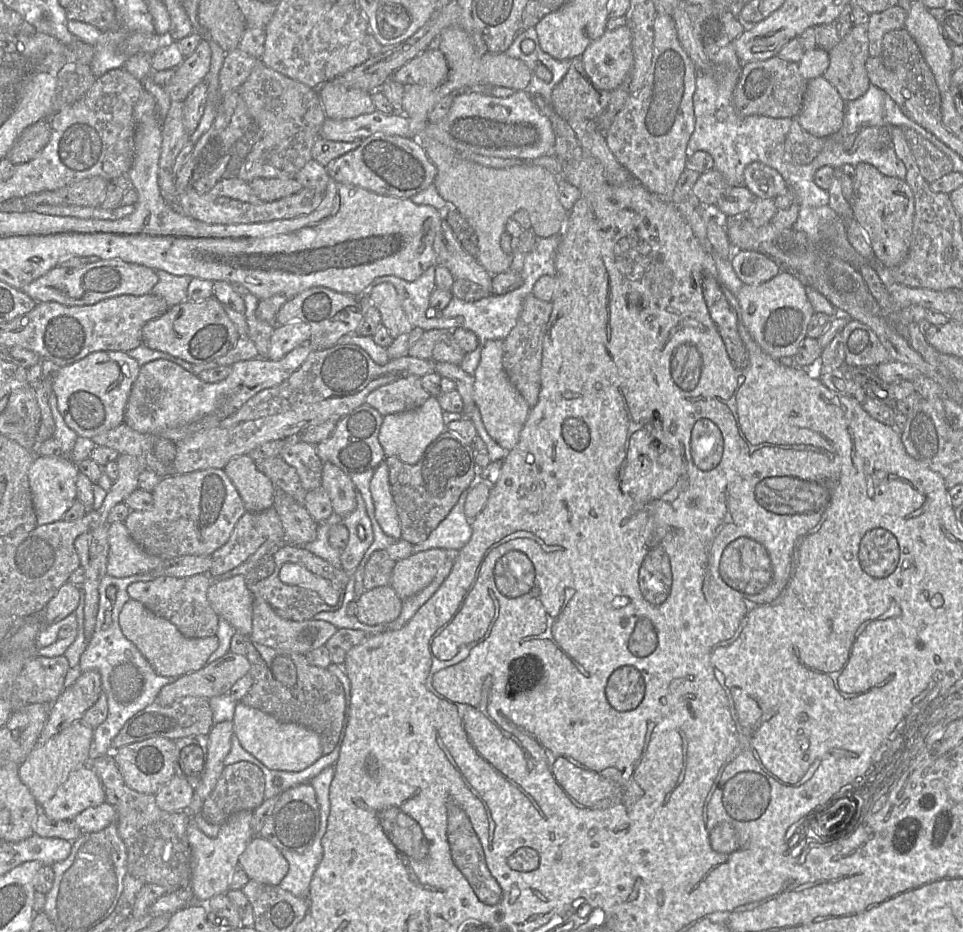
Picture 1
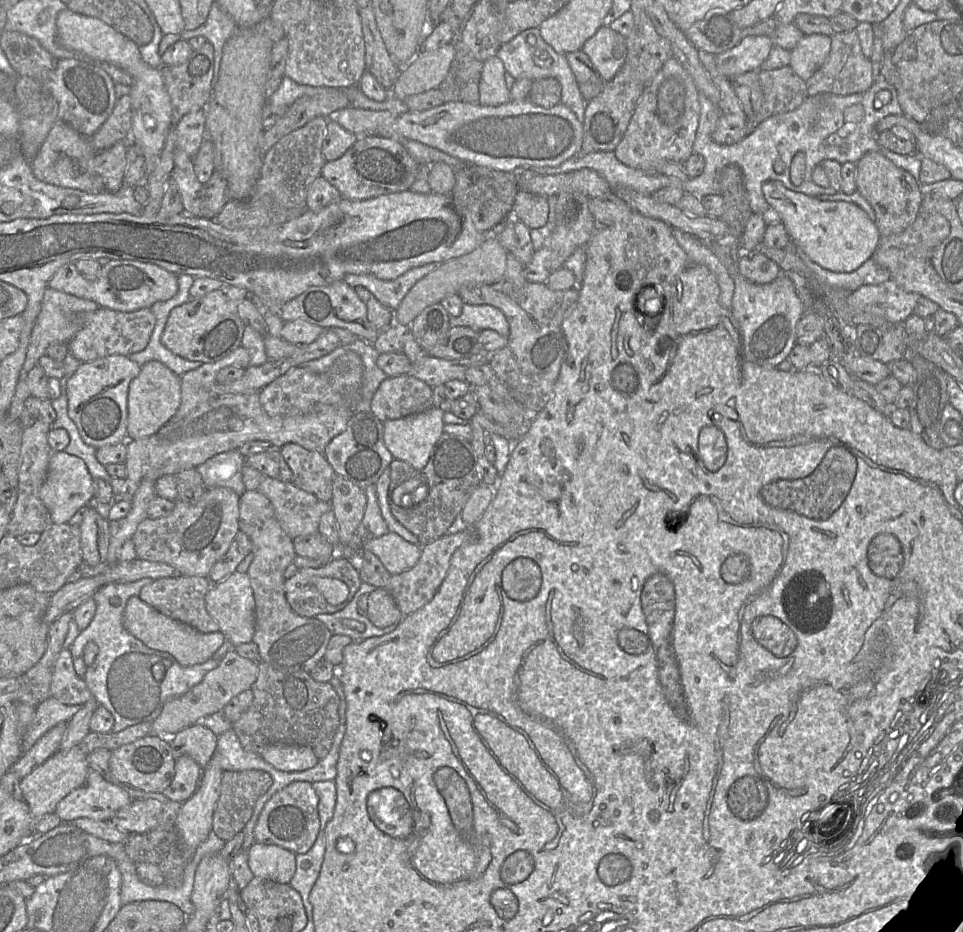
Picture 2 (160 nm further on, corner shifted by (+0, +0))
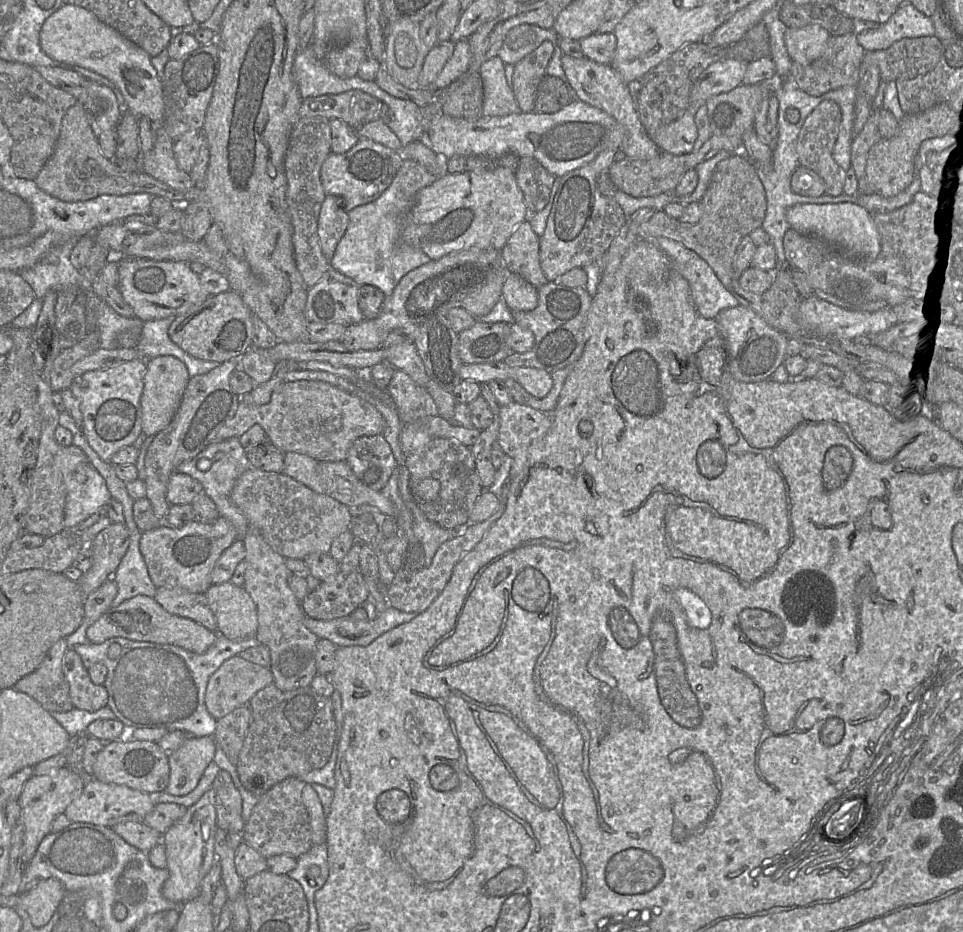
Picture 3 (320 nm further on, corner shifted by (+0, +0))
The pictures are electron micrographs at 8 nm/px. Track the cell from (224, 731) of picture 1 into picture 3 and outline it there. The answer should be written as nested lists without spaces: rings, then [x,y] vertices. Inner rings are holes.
[[[211,787],[164,833],[161,842],[165,845],[169,877],[163,883],[161,892],[166,899],[185,903],[199,896],[202,880],[216,860],[216,820],[215,794]]]

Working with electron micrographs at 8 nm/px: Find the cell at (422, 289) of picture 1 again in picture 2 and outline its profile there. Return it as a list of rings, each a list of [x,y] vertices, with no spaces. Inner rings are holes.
[[[430,263],[412,268],[393,280],[381,280],[370,274],[347,274],[343,280],[353,289],[356,286],[366,288],[380,303],[394,312],[413,285],[435,270],[437,265]]]

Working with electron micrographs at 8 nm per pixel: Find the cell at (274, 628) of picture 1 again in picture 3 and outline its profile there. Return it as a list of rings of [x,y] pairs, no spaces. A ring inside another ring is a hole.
[[[250,526],[242,542],[246,549],[244,589],[257,608],[255,638],[270,651],[274,684],[282,691],[309,687],[318,674],[315,650],[319,638],[305,626],[304,619],[307,617],[288,585],[289,576],[294,574],[286,567],[286,558],[275,552],[260,533]]]

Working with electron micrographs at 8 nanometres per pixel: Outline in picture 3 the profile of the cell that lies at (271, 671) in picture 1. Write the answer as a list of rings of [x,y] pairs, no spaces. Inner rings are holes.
[[[271,683],[258,691],[248,706],[251,711],[250,723],[236,764],[238,776],[246,790],[263,796],[275,784],[290,777],[302,777],[322,768],[329,761],[336,730],[331,697],[317,694],[310,686],[282,691]]]

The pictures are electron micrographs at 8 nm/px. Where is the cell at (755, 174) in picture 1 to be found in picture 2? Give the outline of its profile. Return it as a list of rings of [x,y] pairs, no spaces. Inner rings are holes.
[[[781,182],[762,184],[765,200],[775,209],[793,243],[813,262],[832,272],[853,272],[875,252],[880,233],[868,214],[853,203],[820,201],[786,188]]]

